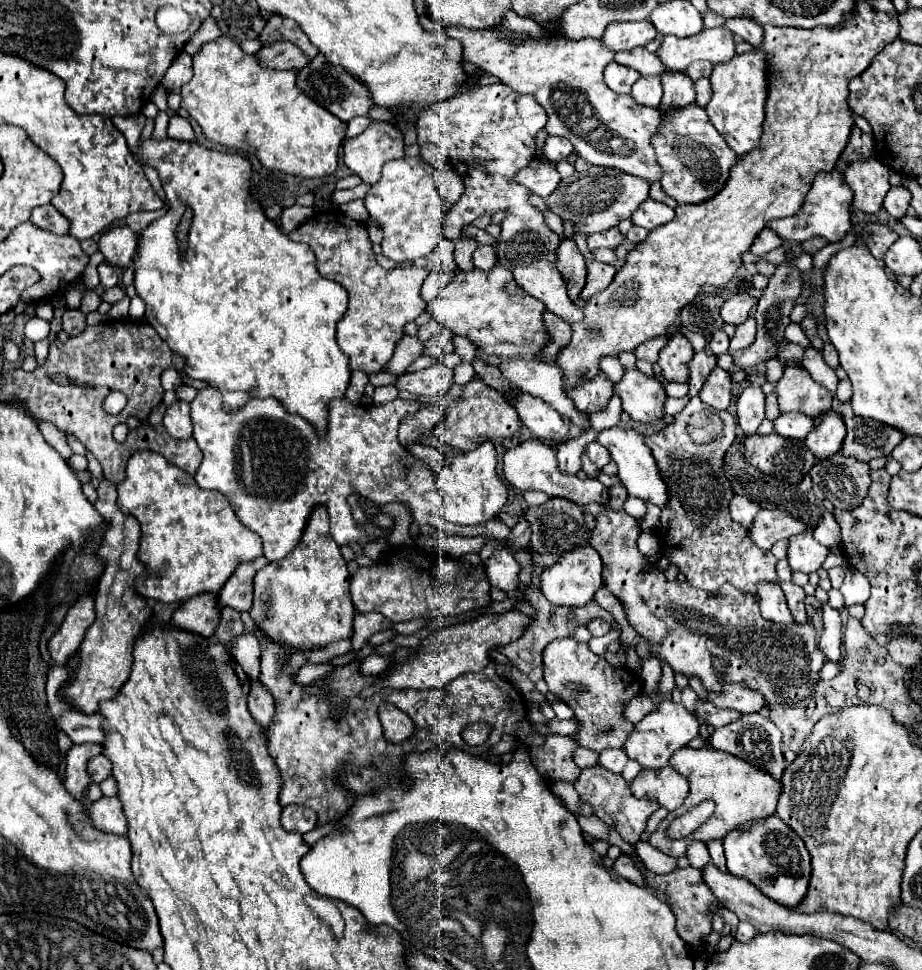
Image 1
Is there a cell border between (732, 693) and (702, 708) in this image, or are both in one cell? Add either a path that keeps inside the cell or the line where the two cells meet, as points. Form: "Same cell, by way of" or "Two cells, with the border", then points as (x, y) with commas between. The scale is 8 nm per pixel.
Two cells, with the border (702, 701), (712, 704), (713, 706), (715, 706), (715, 708), (733, 709), (739, 711), (742, 715)

